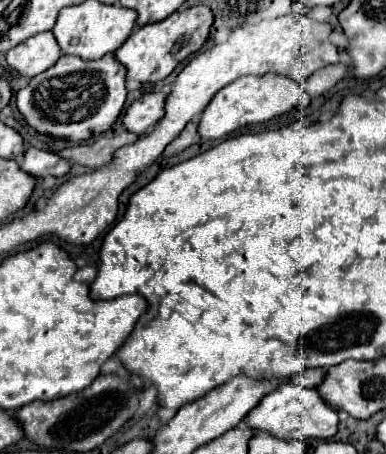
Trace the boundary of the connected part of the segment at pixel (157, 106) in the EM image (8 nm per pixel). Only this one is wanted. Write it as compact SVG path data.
M152 91L134 101L124 113L124 127L132 133L148 133L166 113L166 93Z

